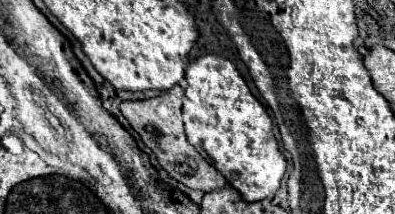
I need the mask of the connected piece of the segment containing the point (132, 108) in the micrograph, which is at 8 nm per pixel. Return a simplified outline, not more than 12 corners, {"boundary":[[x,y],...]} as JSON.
{"boundary":[[183,88],[127,100],[121,114],[163,170],[213,192],[225,178],[183,132]]}

